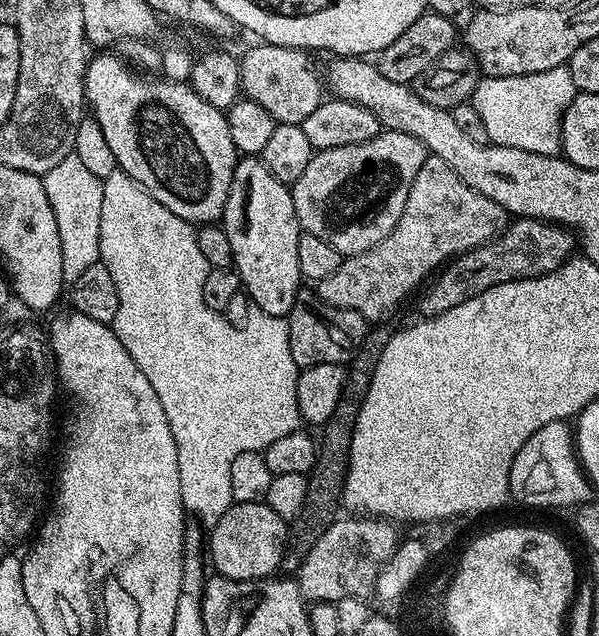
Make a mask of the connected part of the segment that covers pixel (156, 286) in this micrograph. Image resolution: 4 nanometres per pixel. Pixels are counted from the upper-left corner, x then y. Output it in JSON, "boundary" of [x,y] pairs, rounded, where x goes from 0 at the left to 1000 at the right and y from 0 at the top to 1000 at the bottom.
{"boundary":[[[192,269],[175,278],[170,286],[174,294],[174,325],[167,325],[167,414],[180,420],[180,432],[187,432],[187,445],[194,445],[194,464],[197,481],[194,483],[194,502],[187,506],[187,516],[200,539],[227,564],[227,577],[240,583],[247,602],[260,613],[267,635],[274,640],[274,653],[280,653],[280,671],[287,671],[287,690],[294,690],[294,715],[301,728],[301,772],[304,774],[304,797],[312,808],[326,807],[339,813],[346,822],[364,818],[374,803],[381,803],[392,792],[387,778],[387,722],[394,715],[409,712],[437,712],[449,700],[461,697],[472,684],[499,679],[506,667],[501,653],[501,640],[494,634],[494,602],[497,601],[499,582],[487,577],[484,564],[484,514],[477,498],[447,495],[441,489],[419,484],[417,494],[402,513],[391,511],[376,495],[354,489],[341,476],[341,439],[347,428],[347,418],[341,399],[327,384],[327,360],[322,352],[301,338],[287,338],[274,319],[260,319],[254,307],[247,307],[244,297],[232,294],[212,272]]]}

